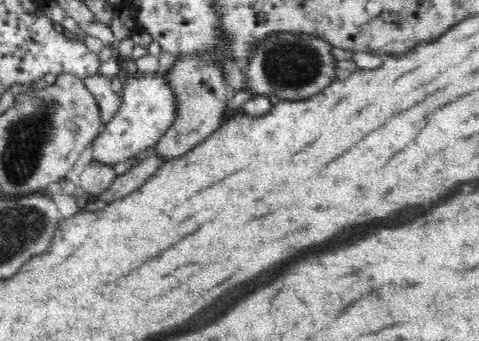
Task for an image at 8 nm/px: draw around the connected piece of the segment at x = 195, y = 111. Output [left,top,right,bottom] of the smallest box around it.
[154,53,229,161]

